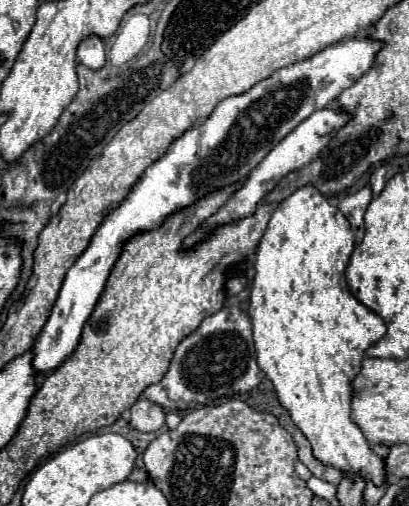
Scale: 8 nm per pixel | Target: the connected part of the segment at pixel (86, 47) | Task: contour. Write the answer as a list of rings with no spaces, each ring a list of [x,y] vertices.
[[[90,35],[90,37],[82,39],[82,43],[78,47],[78,59],[88,69],[100,69],[106,63],[104,41],[96,35]]]

